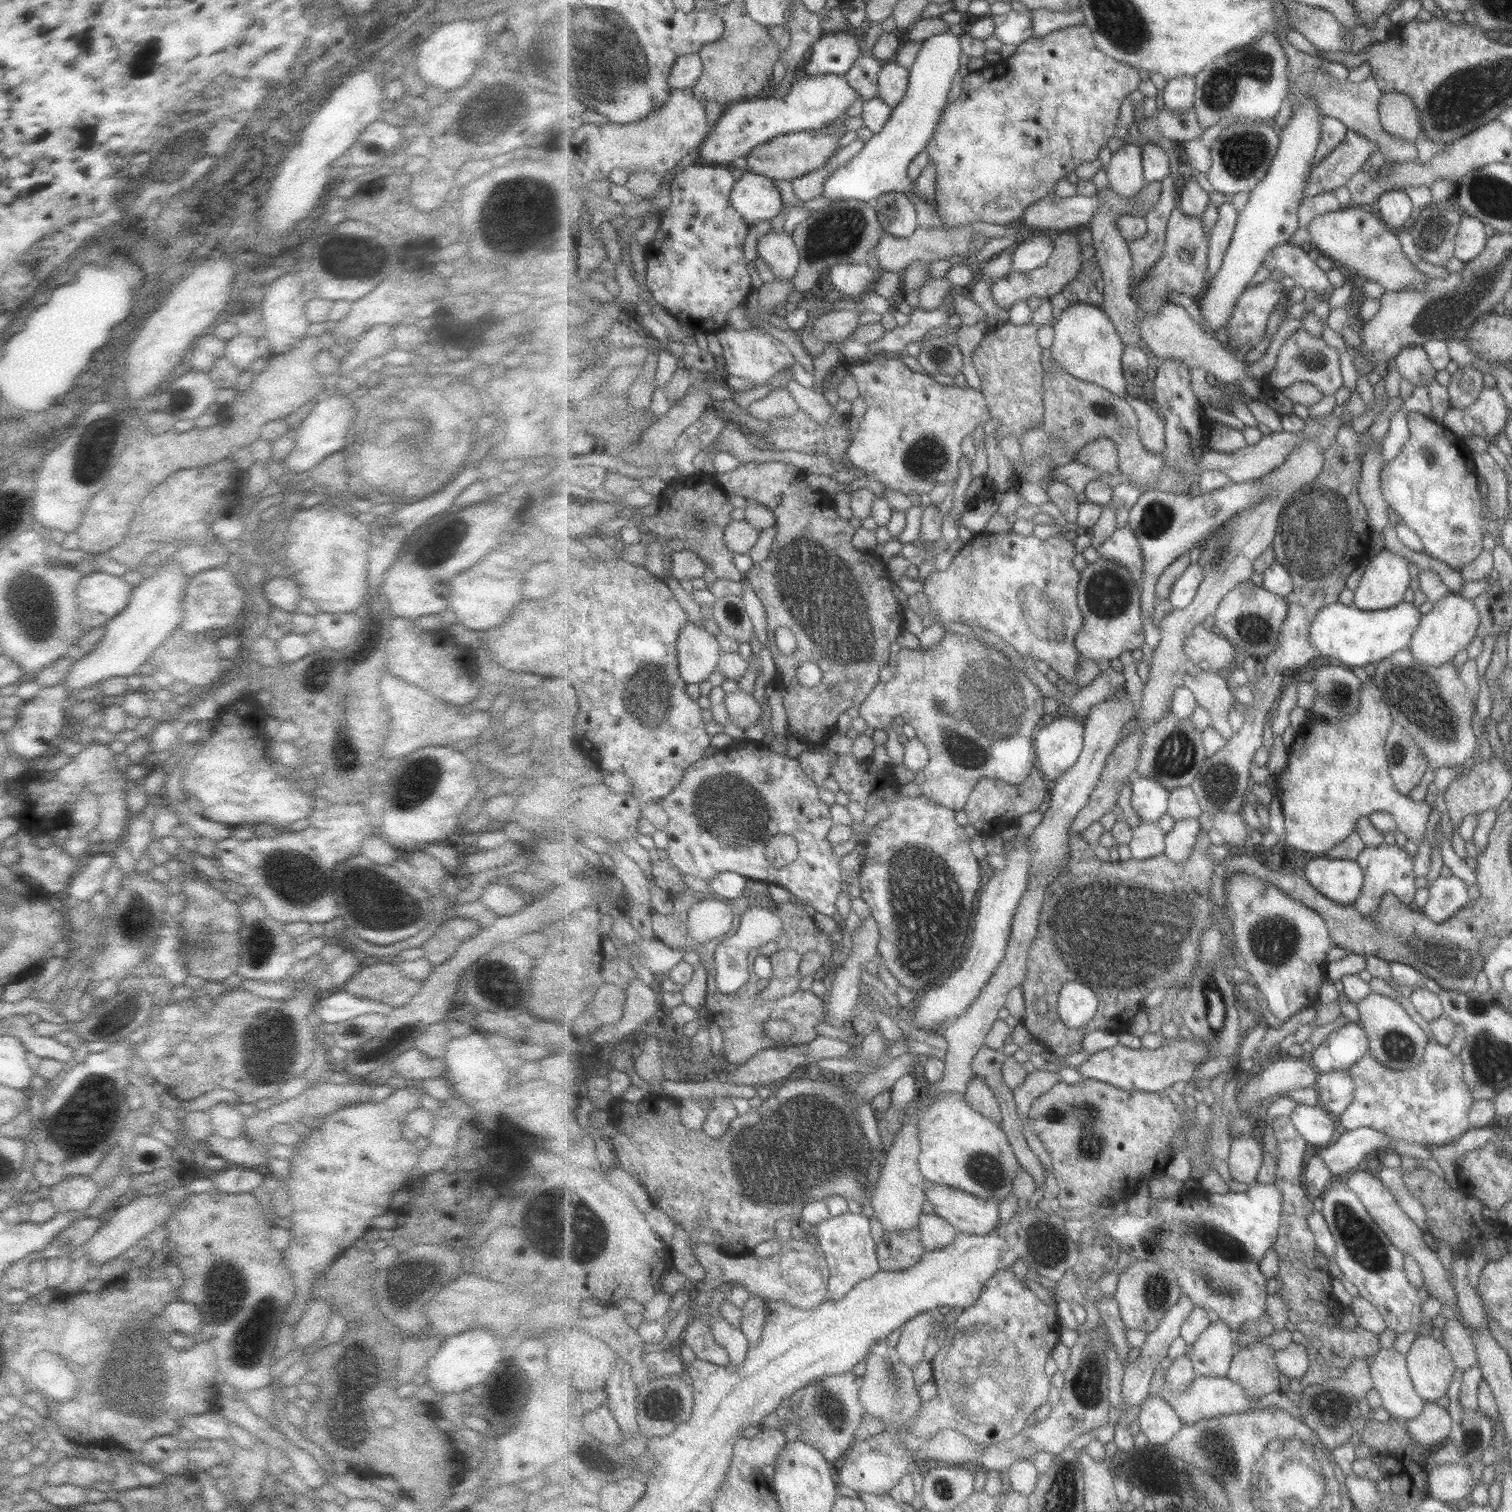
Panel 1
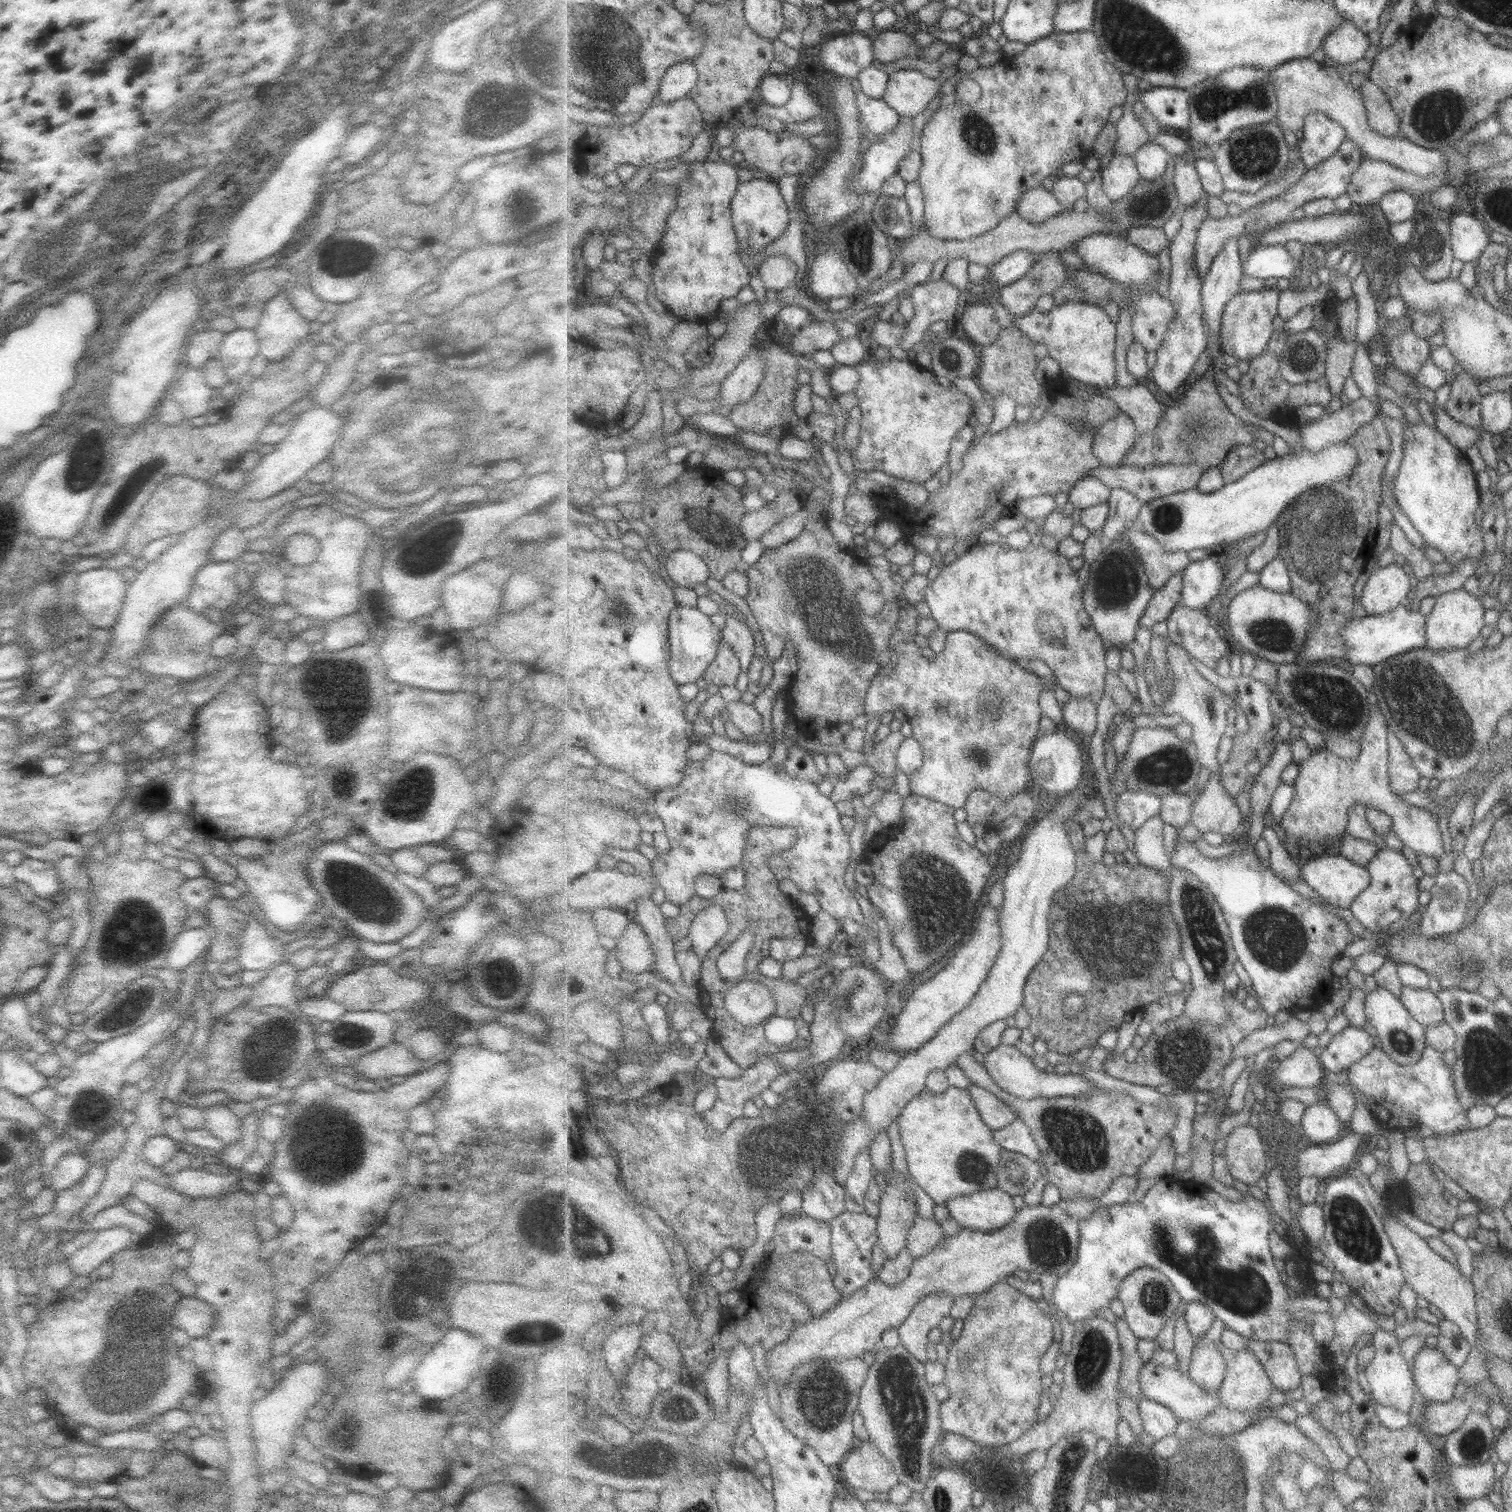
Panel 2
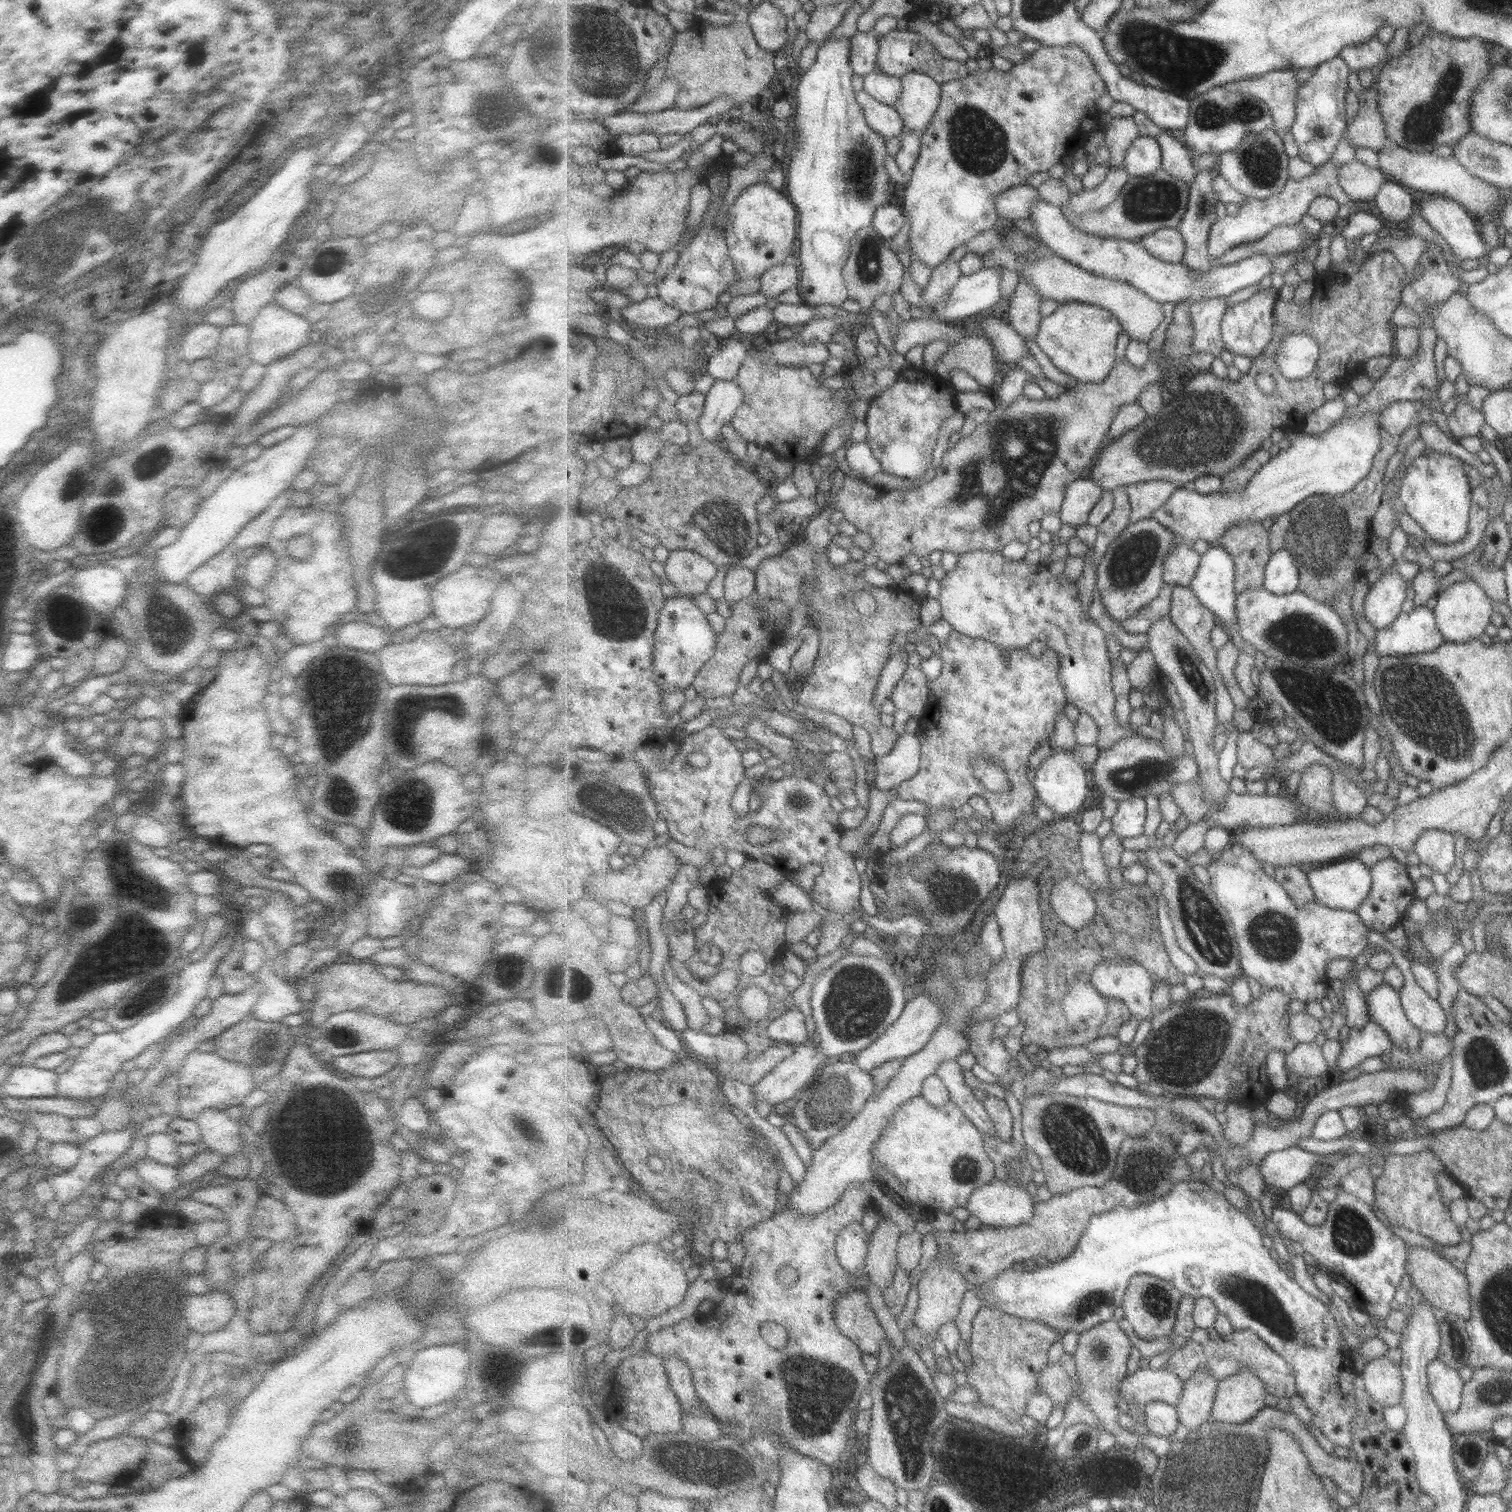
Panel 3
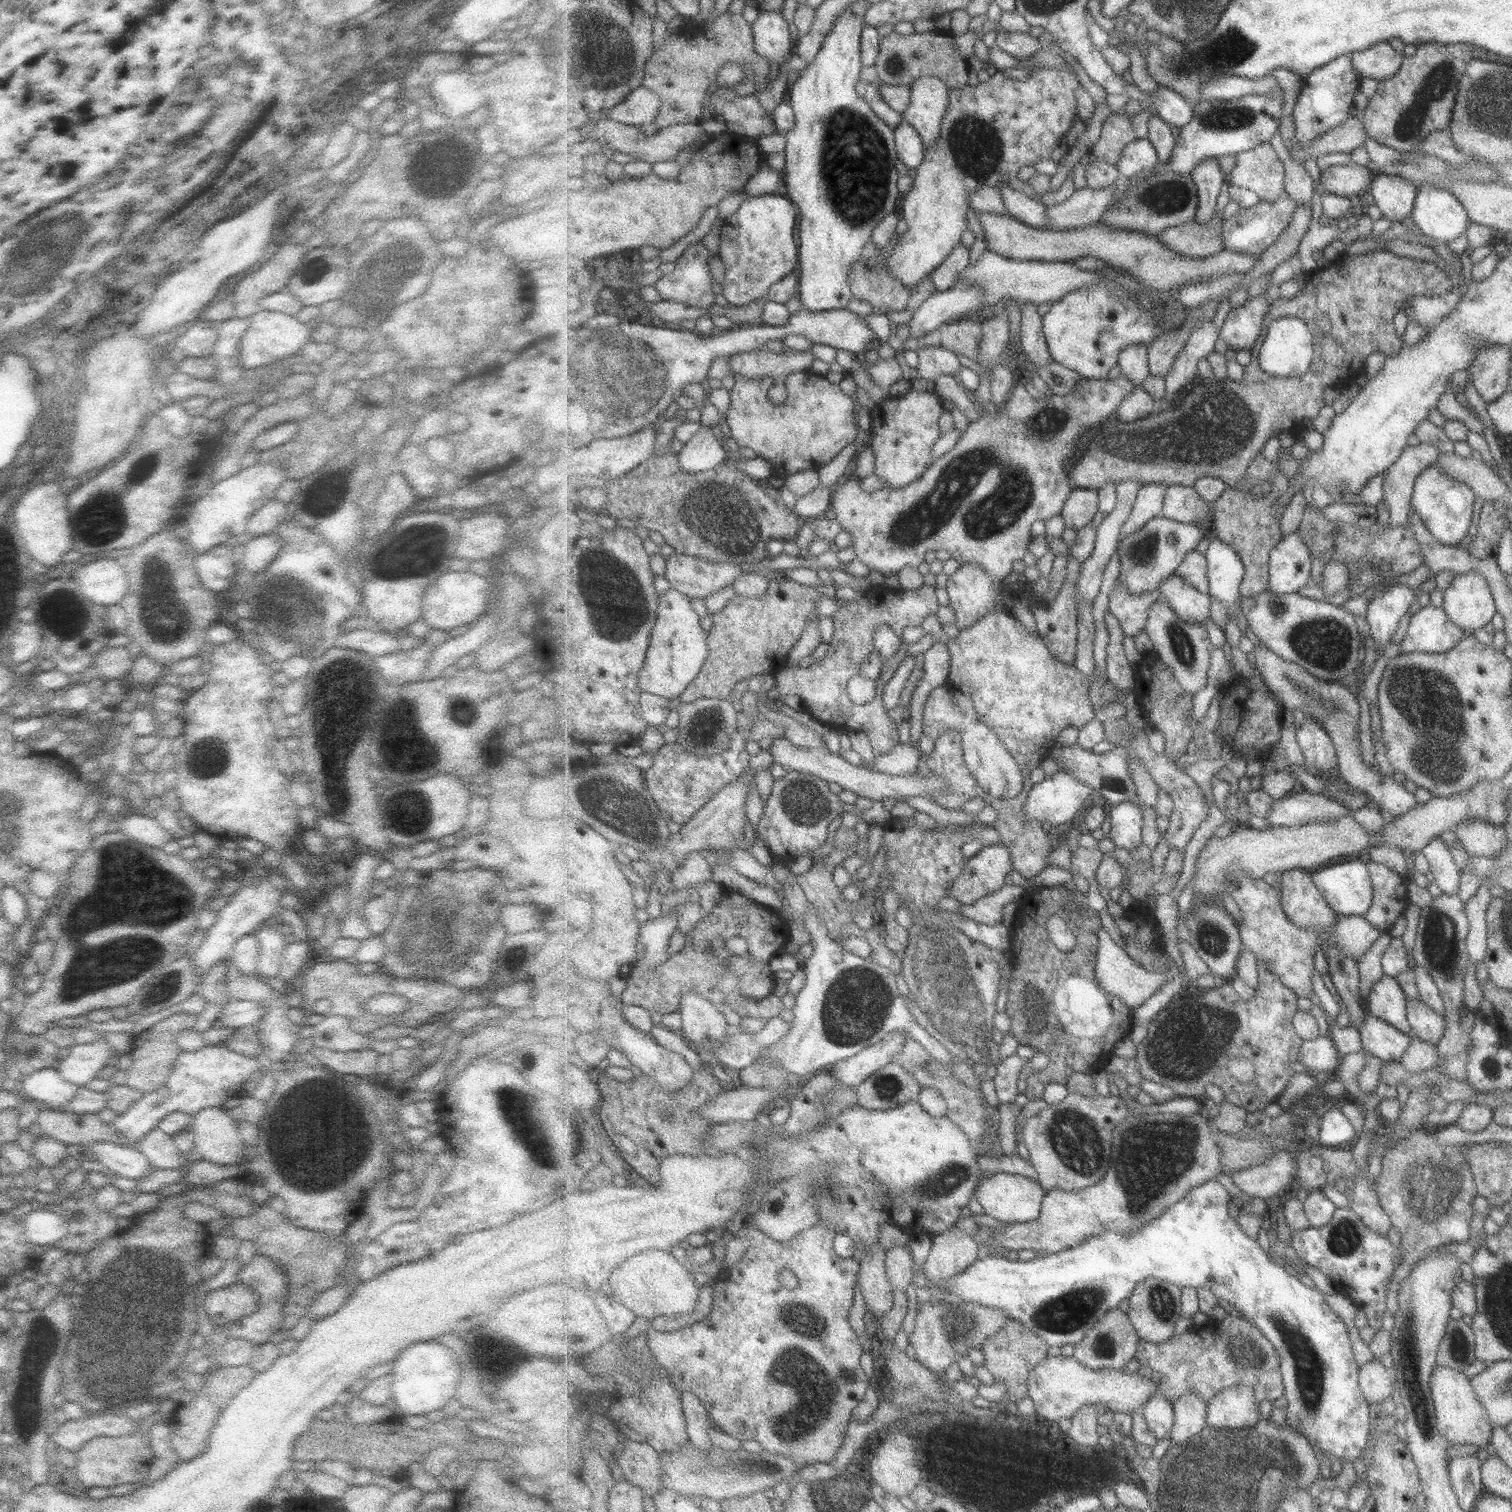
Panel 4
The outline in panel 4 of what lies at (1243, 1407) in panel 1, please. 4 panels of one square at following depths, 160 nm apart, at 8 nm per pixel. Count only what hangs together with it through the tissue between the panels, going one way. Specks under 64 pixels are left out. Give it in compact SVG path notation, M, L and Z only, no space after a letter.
M1055 1356L1039 1363L1030 1372L1028 1395L1035 1403L1040 1419L1050 1421L1072 1419L1084 1406L1101 1404L1114 1413L1135 1413L1159 1392L1159 1378L1149 1372L1125 1372L1119 1370L1091 1370L1079 1363L1074 1357Z

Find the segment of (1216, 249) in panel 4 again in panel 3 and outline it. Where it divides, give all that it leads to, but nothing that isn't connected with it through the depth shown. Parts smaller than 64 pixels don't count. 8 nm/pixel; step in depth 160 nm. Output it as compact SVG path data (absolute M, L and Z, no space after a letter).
M1163 227L1144 236L1141 245L1155 258L1169 262L1181 263L1185 255L1185 242L1181 231L1173 227Z

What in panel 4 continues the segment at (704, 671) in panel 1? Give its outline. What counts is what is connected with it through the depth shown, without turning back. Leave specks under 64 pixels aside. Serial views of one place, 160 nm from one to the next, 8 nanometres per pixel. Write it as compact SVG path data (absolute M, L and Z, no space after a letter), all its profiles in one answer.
M672 587L659 597L658 620L652 632L646 663L638 673L642 692L669 700L680 698L686 688L698 678L710 656L709 634L701 626L699 614L691 608L691 599Z

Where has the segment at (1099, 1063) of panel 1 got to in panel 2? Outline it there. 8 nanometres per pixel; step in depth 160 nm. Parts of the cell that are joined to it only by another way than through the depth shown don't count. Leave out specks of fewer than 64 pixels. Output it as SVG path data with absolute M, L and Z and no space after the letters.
M1233 993L1227 996L1226 1002L1229 1009L1227 1026L1216 1027L1216 1024L1200 1023L1182 1014L1154 1027L1155 1032L1138 1050L1134 1064L1129 1063L1123 1054L1117 1056L1110 1051L1103 1062L1103 1070L1117 1080L1133 1085L1151 1089L1168 1085L1174 1092L1199 1092L1216 1097L1222 1086L1223 1072L1227 1072L1227 1065L1231 1064L1235 1048L1254 1030L1267 1027L1269 1018L1267 1011L1252 1011L1247 1008L1247 1004L1240 1003Z

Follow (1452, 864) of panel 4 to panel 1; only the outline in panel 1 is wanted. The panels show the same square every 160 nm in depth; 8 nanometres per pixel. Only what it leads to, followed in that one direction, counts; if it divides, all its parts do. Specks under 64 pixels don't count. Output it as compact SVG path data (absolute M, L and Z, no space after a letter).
M1375 678L1363 683L1360 699L1360 709L1349 717L1324 720L1313 715L1288 748L1287 765L1278 773L1287 849L1323 855L1356 832L1359 819L1374 812L1392 814L1407 839L1418 846L1427 843L1433 806L1399 792L1392 779L1386 745L1395 720Z

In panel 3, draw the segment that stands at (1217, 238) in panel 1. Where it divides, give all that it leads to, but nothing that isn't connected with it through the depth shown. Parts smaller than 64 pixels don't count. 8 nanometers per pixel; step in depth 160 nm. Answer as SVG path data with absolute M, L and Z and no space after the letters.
M1224 296L1202 298L1190 306L1191 320L1194 324L1192 352L1221 356L1225 348L1222 320L1227 309L1227 298Z

